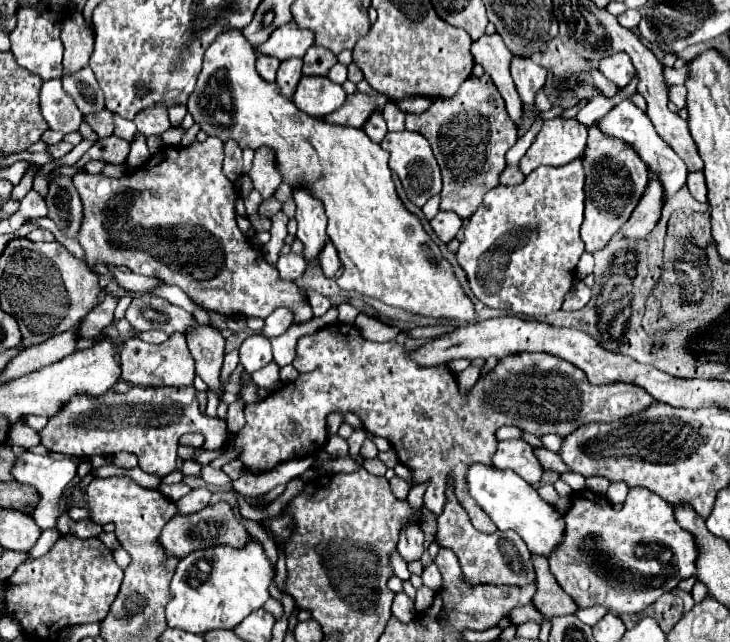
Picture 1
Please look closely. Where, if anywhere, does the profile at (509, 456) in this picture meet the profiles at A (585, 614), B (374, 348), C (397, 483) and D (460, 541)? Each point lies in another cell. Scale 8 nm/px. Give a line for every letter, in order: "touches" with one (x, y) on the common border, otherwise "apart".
A: apart
B: touches (494, 453)
C: apart
D: apart

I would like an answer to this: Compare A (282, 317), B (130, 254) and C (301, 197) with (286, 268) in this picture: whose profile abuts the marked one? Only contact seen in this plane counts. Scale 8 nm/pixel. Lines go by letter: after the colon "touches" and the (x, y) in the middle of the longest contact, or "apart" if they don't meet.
A: apart
B: touches (280, 275)
C: touches (304, 260)

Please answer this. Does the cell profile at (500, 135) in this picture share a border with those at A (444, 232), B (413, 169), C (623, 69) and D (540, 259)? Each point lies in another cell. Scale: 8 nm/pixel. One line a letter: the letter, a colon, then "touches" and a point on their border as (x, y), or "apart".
A: touches (454, 213)
B: touches (432, 152)
C: apart
D: touches (482, 200)

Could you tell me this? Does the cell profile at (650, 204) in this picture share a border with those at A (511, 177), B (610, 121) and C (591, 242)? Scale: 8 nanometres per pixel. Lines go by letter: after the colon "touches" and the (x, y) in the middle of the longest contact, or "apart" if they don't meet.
A: apart
B: touches (660, 182)
C: touches (637, 202)

